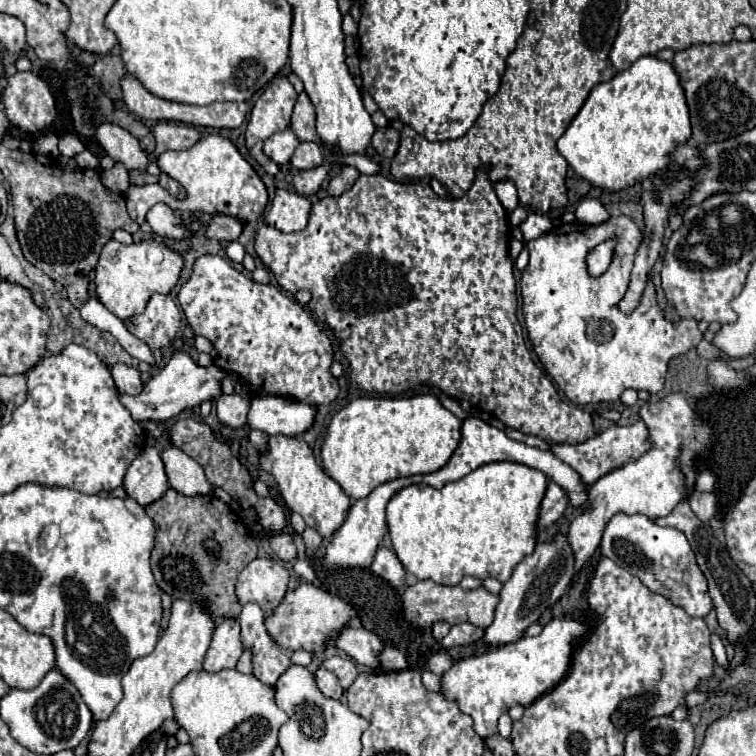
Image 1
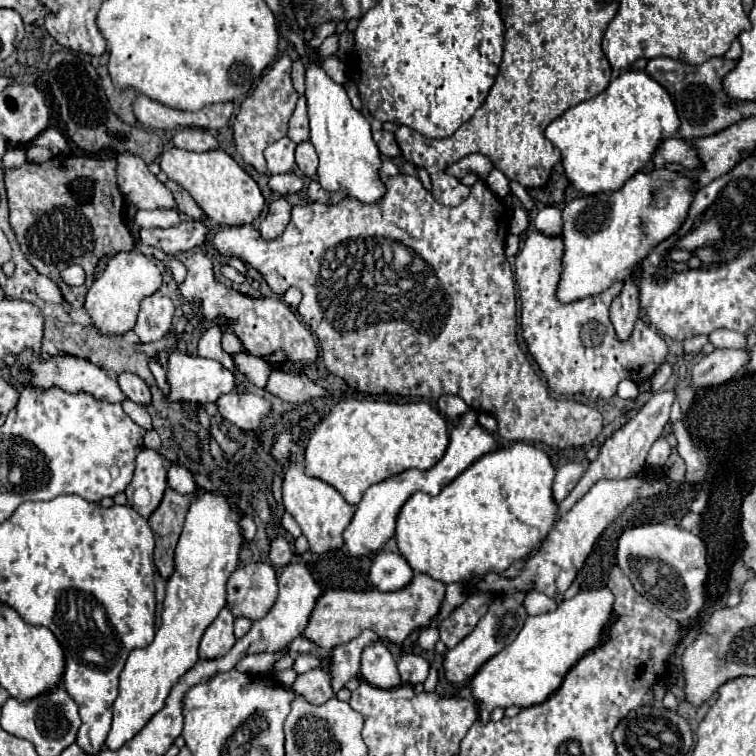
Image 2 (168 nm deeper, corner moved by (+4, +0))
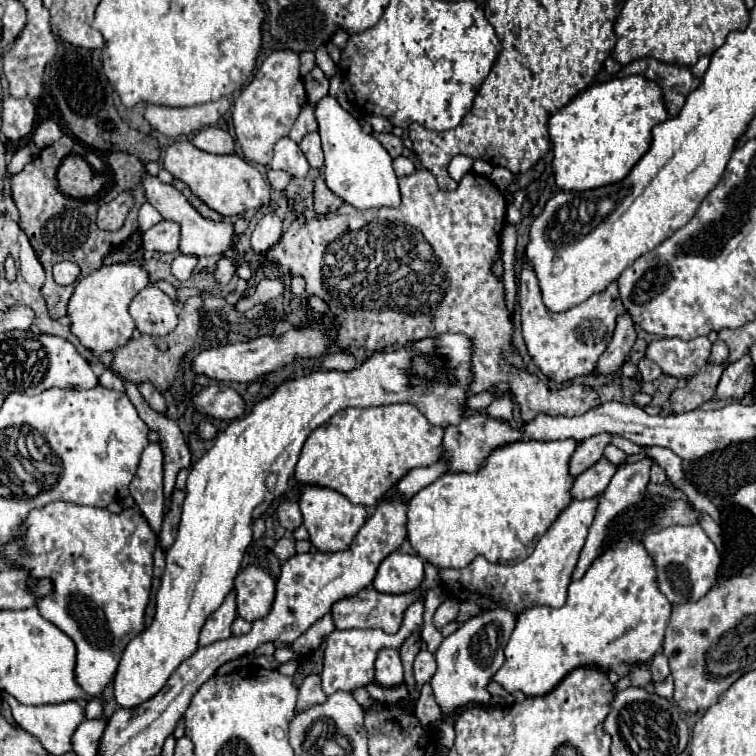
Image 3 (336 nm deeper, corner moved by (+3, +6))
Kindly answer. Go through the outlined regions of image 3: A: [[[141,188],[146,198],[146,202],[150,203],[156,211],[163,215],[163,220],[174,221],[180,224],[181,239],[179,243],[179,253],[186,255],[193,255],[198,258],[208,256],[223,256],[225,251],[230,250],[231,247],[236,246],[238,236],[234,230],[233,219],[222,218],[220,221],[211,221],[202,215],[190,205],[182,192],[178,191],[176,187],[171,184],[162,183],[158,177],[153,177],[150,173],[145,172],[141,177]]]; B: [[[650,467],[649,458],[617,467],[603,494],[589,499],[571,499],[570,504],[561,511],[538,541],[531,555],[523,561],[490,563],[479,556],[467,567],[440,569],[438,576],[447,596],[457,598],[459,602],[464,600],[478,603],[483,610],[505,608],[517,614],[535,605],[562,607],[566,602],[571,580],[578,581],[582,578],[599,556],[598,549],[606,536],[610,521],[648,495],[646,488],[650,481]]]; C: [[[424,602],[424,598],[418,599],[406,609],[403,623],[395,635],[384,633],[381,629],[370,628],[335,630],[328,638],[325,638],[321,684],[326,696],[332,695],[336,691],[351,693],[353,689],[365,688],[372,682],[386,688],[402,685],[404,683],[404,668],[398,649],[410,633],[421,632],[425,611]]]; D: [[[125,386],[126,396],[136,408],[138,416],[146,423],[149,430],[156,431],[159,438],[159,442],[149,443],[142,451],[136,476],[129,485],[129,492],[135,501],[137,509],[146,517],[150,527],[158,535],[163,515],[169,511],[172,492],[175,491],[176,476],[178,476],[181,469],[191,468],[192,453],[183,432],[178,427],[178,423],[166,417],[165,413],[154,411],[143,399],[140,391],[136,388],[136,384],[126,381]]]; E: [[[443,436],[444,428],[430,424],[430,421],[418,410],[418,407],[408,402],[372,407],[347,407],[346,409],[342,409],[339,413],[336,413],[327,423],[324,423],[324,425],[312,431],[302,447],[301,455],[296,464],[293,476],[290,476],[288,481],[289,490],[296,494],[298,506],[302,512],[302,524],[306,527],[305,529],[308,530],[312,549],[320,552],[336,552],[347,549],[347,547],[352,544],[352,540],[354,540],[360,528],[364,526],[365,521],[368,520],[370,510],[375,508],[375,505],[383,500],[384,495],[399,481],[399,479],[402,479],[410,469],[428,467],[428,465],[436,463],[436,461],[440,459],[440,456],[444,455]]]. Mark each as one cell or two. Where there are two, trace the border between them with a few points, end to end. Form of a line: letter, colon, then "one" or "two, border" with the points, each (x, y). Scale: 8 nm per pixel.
A: one
B: two, border (602, 494), (599, 498), (587, 537), (571, 572), (571, 579)
C: two, border (397, 650), (391, 647), (384, 647), (375, 655), (373, 663), (373, 679), (375, 681)
D: two, border (159, 442), (162, 452), (162, 490), (164, 498), (163, 509), (165, 511)
E: two, border (293, 475), (299, 483), (313, 483), (333, 488), (352, 502), (364, 505), (370, 509)

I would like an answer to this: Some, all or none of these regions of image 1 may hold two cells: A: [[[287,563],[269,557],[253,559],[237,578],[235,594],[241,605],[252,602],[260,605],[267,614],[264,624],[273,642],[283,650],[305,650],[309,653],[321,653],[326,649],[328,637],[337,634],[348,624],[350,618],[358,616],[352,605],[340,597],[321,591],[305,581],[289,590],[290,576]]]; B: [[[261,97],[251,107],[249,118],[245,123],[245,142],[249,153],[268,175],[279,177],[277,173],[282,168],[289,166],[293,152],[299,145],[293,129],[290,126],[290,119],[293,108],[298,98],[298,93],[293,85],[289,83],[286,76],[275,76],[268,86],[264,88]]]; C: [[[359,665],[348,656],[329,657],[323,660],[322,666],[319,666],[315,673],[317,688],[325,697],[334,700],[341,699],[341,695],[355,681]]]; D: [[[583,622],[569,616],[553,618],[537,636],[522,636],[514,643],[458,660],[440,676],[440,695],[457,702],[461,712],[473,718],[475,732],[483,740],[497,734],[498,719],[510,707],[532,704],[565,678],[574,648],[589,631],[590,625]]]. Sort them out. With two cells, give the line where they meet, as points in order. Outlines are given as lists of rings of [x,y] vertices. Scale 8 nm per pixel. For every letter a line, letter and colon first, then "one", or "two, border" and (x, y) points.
A: two, border (288, 589), (279, 602), (267, 615)
B: two, border (289, 126), (269, 136), (262, 146), (262, 150), (281, 168)
C: two, border (321, 666), (324, 666), (336, 676), (344, 690)
D: one

